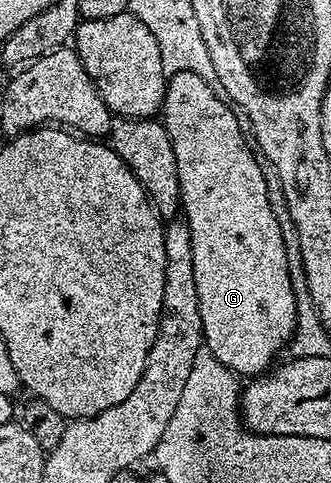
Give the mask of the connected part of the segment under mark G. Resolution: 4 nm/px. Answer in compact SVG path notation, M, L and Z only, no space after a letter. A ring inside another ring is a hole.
M179 72L167 80L164 89L162 122L166 133L170 137L170 145L174 145L174 161L178 161L180 202L183 218L190 229L190 245L194 253L194 285L198 285L198 301L202 313L204 343L207 345L208 350L218 357L218 361L222 361L222 365L226 365L236 372L237 376L245 377L244 375L248 375L247 377L255 377L265 374L277 362L276 354L283 347L285 350L289 346L296 328L296 302L294 301L294 289L290 285L290 273L286 261L286 249L282 241L282 229L274 217L274 209L270 209L270 197L266 197L266 177L262 177L262 170L259 169L258 162L255 160L257 152L254 150L249 136L239 129L236 111L225 102L221 92L209 80L203 79L196 73Z

